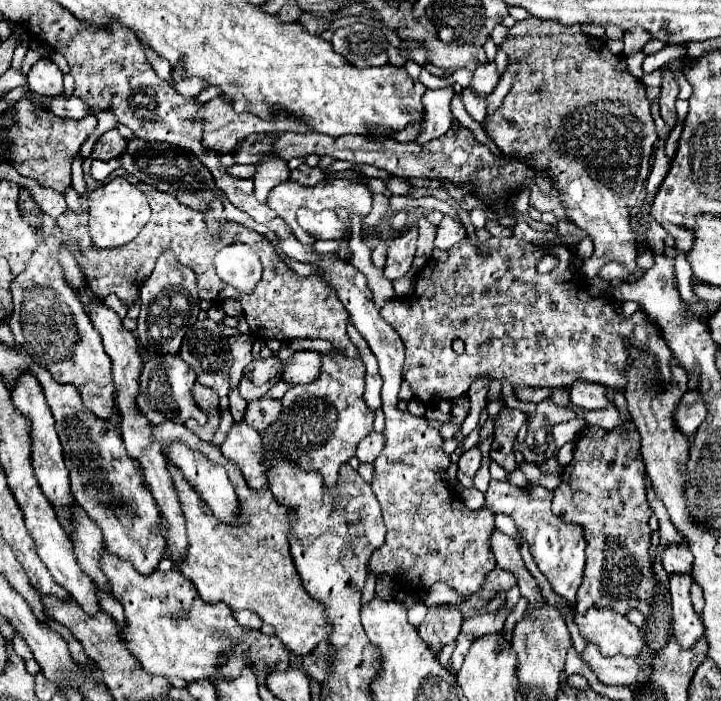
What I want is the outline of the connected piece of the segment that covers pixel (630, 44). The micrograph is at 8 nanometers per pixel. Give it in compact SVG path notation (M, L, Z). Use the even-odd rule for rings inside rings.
M634 26L634 28L626 30L626 34L624 34L624 56L630 56L632 52L642 50L650 40L652 40L650 32L646 32L640 26Z

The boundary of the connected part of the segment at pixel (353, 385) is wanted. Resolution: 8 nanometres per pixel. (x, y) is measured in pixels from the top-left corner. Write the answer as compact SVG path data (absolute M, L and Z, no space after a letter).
M320 354L322 356L322 368L320 376L306 384L306 386L292 386L282 402L282 412L278 420L272 424L272 432L278 438L282 450L282 456L302 466L306 472L318 472L324 478L324 486L332 488L338 480L338 468L348 462L356 454L356 446L362 438L366 438L374 430L374 412L366 406L362 392L364 392L364 364L360 358L348 358L342 354Z

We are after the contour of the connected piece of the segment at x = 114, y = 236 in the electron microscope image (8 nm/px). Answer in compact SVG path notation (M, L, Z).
M114 178L88 194L88 214L92 242L98 248L116 248L138 236L150 218L150 206L146 196L134 184L130 184L126 178Z

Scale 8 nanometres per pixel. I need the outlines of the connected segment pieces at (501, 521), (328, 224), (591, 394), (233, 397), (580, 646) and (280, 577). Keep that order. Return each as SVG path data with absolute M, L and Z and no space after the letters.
M502 513L495 514L495 526L501 532L512 538L516 539L516 537L519 534L512 518L510 518L510 516L506 516L505 514Z
M318 212L318 214L300 214L300 226L314 234L318 240L340 240L344 234L344 226L334 212Z
M578 380L574 382L574 386L570 386L570 400L586 410L596 410L608 404L606 388L586 380Z
M232 390L232 392L228 394L228 398L230 398L230 412L232 412L234 420L240 420L240 418L244 418L248 402L246 402L246 400L244 400L244 398L238 394L238 390Z
M568 615L567 617L565 617L565 622L571 634L574 649L576 650L576 652L578 652L579 656L582 656L582 652L584 651L587 642L580 635L580 632L576 624L574 623L572 615Z
M164 422L164 424L158 424L158 426L152 426L152 440L158 442L162 446L162 450L166 450L172 442L184 442L188 448L194 448L196 452L204 454L210 462L220 462L222 466L226 466L226 472L228 472L230 482L234 484L234 490L236 490L236 496L238 496L240 516L246 520L244 524L224 524L224 522L218 522L214 518L212 510L210 510L210 506L200 498L200 494L194 488L190 488L190 484L184 480L182 472L166 458L166 466L168 466L168 472L172 476L172 482L174 482L174 488L176 488L176 494L178 494L178 500L180 500L182 514L186 518L186 532L188 532L186 556L180 558L180 560L174 560L174 568L178 568L184 578L194 582L194 586L198 588L202 600L206 600L210 604L226 602L232 610L252 610L252 612L256 612L262 622L274 626L274 634L294 654L308 654L318 642L328 640L332 628L330 628L330 624L326 620L324 608L314 598L310 598L306 594L306 590L302 588L300 576L298 576L298 572L294 568L294 562L292 562L292 556L288 552L288 538L286 536L290 532L290 516L288 516L286 508L282 508L274 500L272 492L270 490L258 492L258 490L252 490L250 486L246 486L246 480L244 480L240 468L232 460L224 458L224 454L220 452L220 446L214 446L210 442L200 440L194 432L190 432L182 424Z

